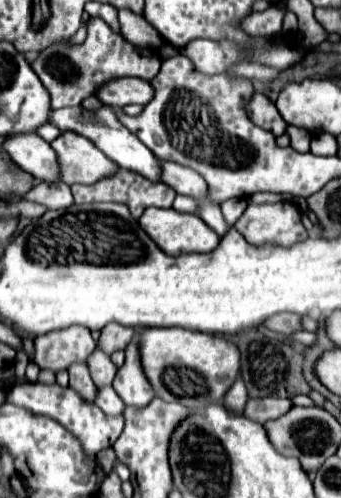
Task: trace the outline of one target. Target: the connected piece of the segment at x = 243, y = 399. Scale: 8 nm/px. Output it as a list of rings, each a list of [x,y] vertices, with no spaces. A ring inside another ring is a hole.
[[[237,377],[237,381],[233,383],[233,387],[227,391],[227,395],[225,395],[225,399],[223,399],[223,405],[225,405],[231,413],[241,415],[245,403],[247,403],[247,389],[245,389],[241,377]]]

